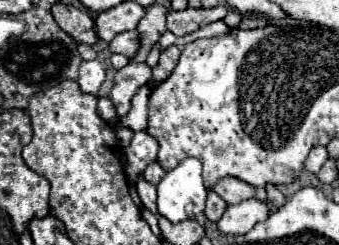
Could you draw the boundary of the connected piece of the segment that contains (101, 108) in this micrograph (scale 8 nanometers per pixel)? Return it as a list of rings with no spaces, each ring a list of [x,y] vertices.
[[[99,97],[97,113],[99,113],[99,117],[105,119],[107,123],[115,123],[115,121],[117,121],[117,113],[115,113],[115,107],[113,107],[113,103],[111,103],[109,97]]]

